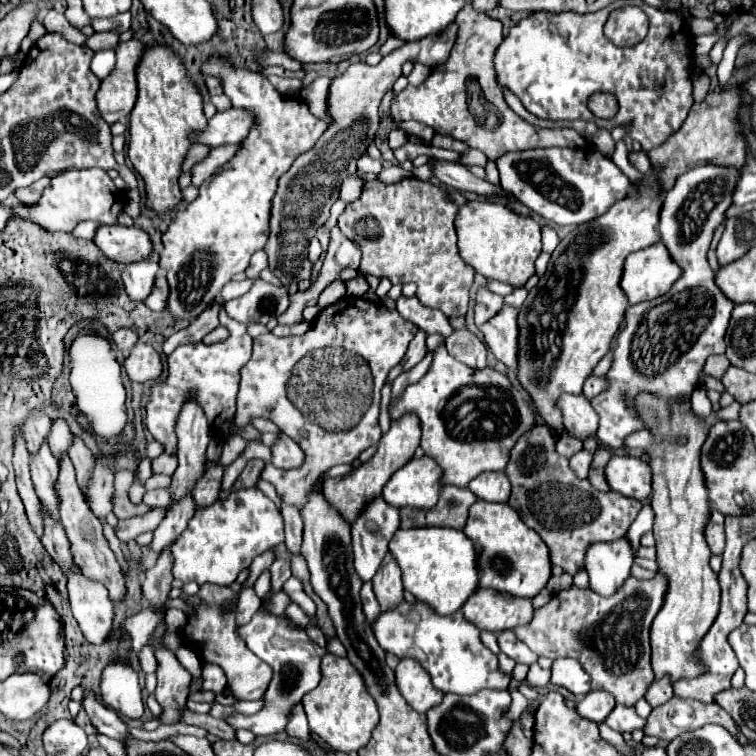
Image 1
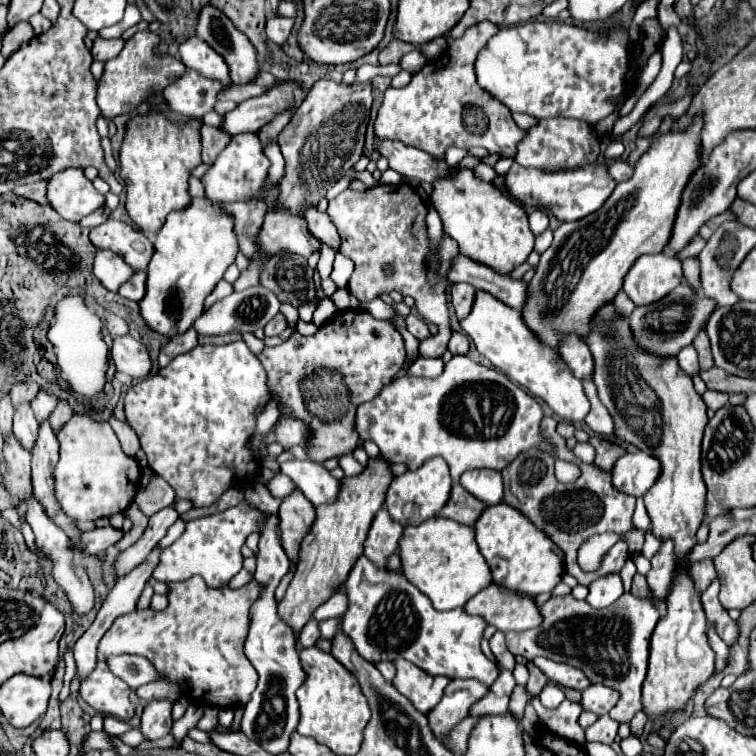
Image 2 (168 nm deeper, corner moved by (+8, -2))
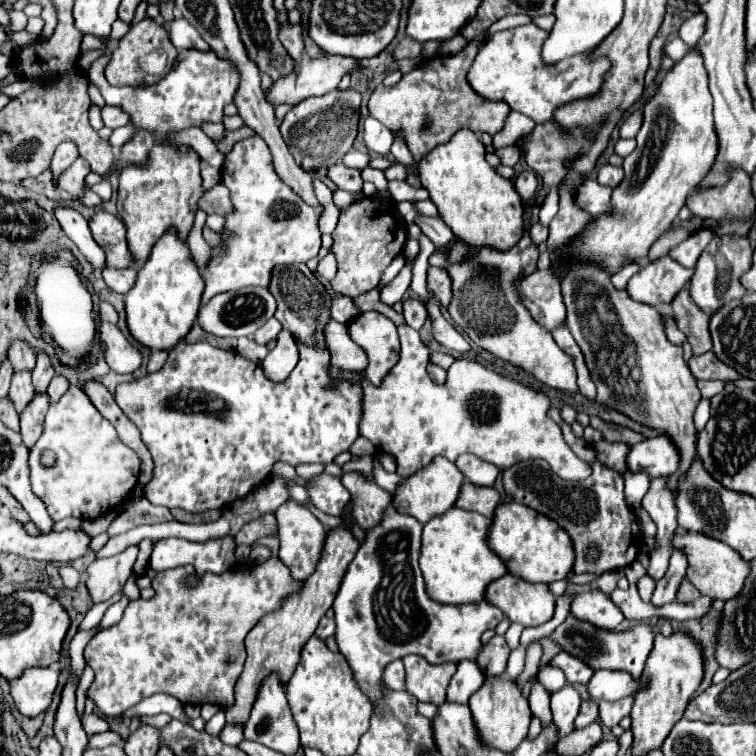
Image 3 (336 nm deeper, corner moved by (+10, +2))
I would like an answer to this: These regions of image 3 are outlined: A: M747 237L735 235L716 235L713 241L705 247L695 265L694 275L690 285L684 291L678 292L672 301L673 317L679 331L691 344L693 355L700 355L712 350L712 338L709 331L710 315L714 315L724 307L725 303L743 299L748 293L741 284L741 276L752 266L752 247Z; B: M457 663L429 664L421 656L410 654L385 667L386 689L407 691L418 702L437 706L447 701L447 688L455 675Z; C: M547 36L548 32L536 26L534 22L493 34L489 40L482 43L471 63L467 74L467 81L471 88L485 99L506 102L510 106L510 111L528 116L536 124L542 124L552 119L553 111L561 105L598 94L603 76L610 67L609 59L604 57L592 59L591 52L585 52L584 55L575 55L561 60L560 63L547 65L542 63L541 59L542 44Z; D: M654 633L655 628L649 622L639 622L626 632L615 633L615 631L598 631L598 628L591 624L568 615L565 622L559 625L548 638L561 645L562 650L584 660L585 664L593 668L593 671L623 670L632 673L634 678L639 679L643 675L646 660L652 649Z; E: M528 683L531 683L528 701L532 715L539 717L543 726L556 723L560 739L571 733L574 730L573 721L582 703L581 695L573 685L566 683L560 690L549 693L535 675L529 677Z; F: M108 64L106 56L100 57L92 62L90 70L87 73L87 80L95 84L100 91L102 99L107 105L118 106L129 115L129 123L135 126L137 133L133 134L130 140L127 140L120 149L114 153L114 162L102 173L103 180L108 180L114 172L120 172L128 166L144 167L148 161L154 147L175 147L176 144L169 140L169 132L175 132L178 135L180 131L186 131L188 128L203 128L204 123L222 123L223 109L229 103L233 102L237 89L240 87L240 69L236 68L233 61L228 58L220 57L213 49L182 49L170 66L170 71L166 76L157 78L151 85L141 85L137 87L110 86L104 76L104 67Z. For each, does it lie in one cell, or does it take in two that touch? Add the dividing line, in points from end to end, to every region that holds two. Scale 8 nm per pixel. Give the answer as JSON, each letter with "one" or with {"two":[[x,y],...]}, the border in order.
{"A":{"two":[[687,287],[689,298],[709,315]]},"B":{"two":[[402,659],[405,675],[406,690]]},"C":"one","D":"one","E":{"two":[[550,693],[549,709],[552,722]]},"F":"one"}

